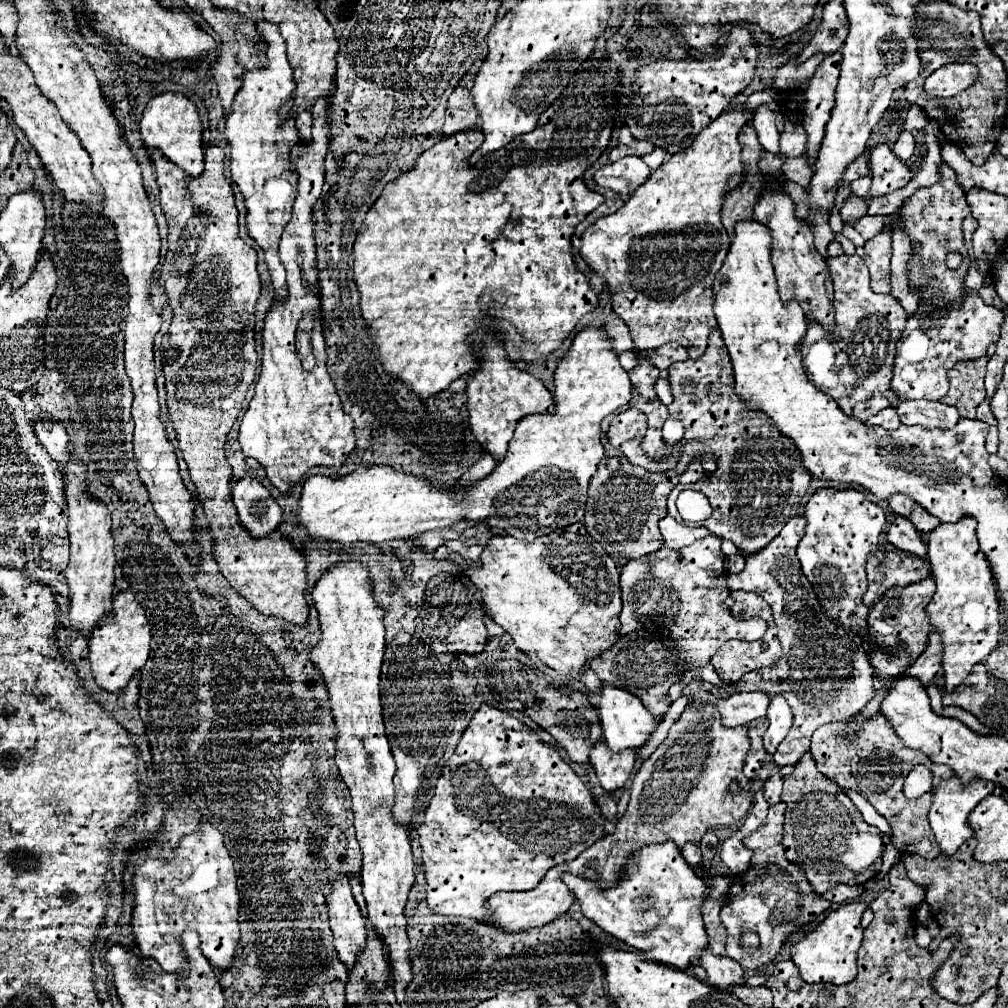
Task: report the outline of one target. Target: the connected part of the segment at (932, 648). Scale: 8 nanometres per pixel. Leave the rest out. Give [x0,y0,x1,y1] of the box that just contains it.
[906,631,942,685]

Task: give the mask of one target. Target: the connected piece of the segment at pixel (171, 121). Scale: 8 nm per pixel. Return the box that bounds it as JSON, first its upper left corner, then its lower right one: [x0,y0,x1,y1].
[140,93,204,177]

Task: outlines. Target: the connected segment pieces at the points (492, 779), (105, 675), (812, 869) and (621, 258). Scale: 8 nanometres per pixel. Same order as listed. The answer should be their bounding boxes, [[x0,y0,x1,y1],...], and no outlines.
[[420,705,606,923],[90,591,150,691],[782,753,890,895],[582,107,754,359]]

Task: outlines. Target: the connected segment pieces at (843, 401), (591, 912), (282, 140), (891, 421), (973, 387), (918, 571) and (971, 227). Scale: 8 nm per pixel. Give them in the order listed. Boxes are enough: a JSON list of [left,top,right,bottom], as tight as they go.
[[802,255,906,415],[564,843,708,971],[226,23,300,299],[866,407,902,429],[940,345,994,419],[864,551,932,607],[963,216,978,248]]

